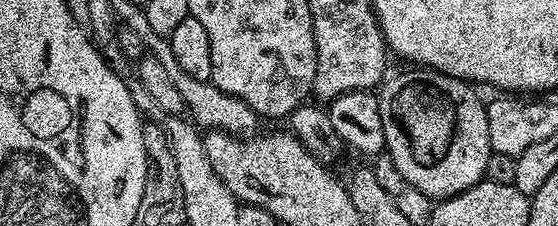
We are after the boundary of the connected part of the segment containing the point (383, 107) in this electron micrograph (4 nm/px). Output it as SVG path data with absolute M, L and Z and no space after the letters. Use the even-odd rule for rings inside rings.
M409 69L413 71L405 71L402 75L386 78L379 87L379 113L383 117L383 133L385 134L385 151L391 157L391 161L395 165L395 169L399 169L399 173L403 173L403 177L407 177L407 181L411 181L411 185L415 185L415 189L419 189L423 193L427 193L430 199L440 201L450 199L452 195L463 193L467 189L471 189L476 183L485 179L485 170L487 169L487 161L495 154L491 145L491 133L487 133L487 113L485 112L486 104L481 103L481 99L476 95L474 88L470 86L466 80L456 79L450 75L445 75L442 71L430 71L428 69Z

